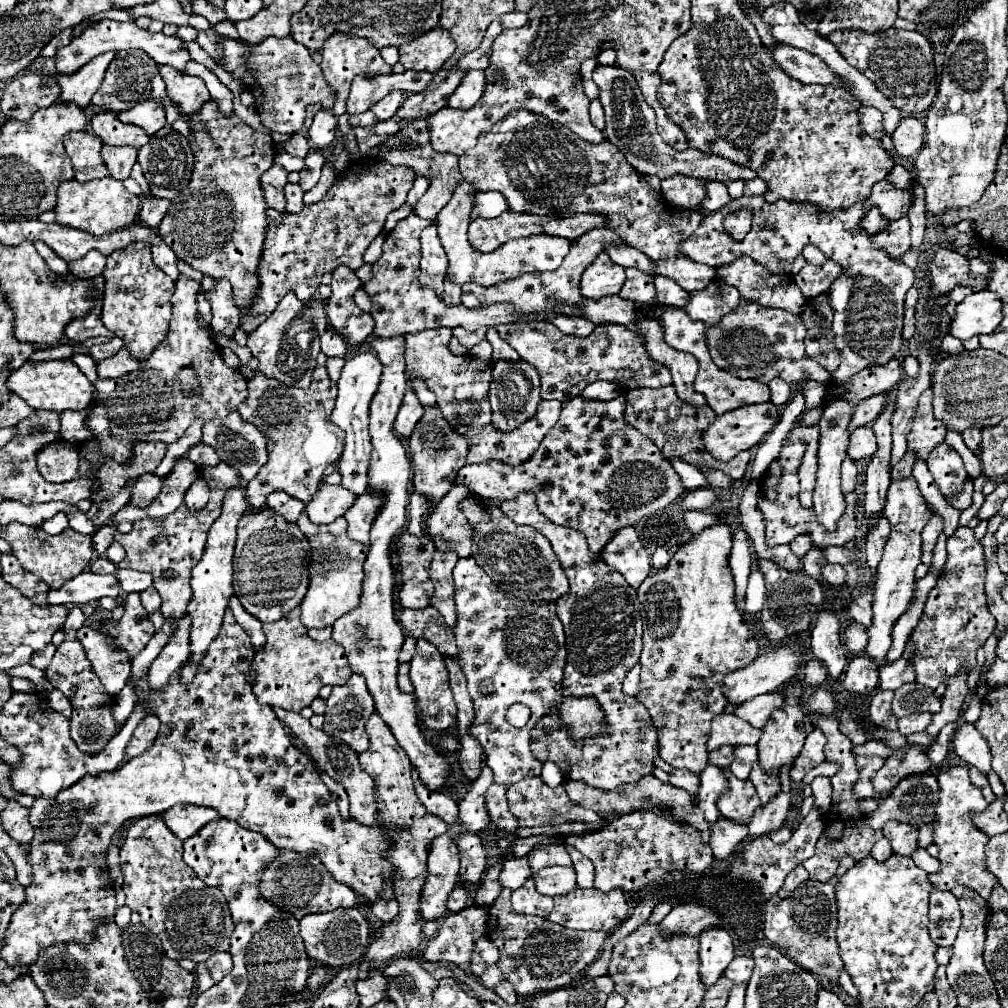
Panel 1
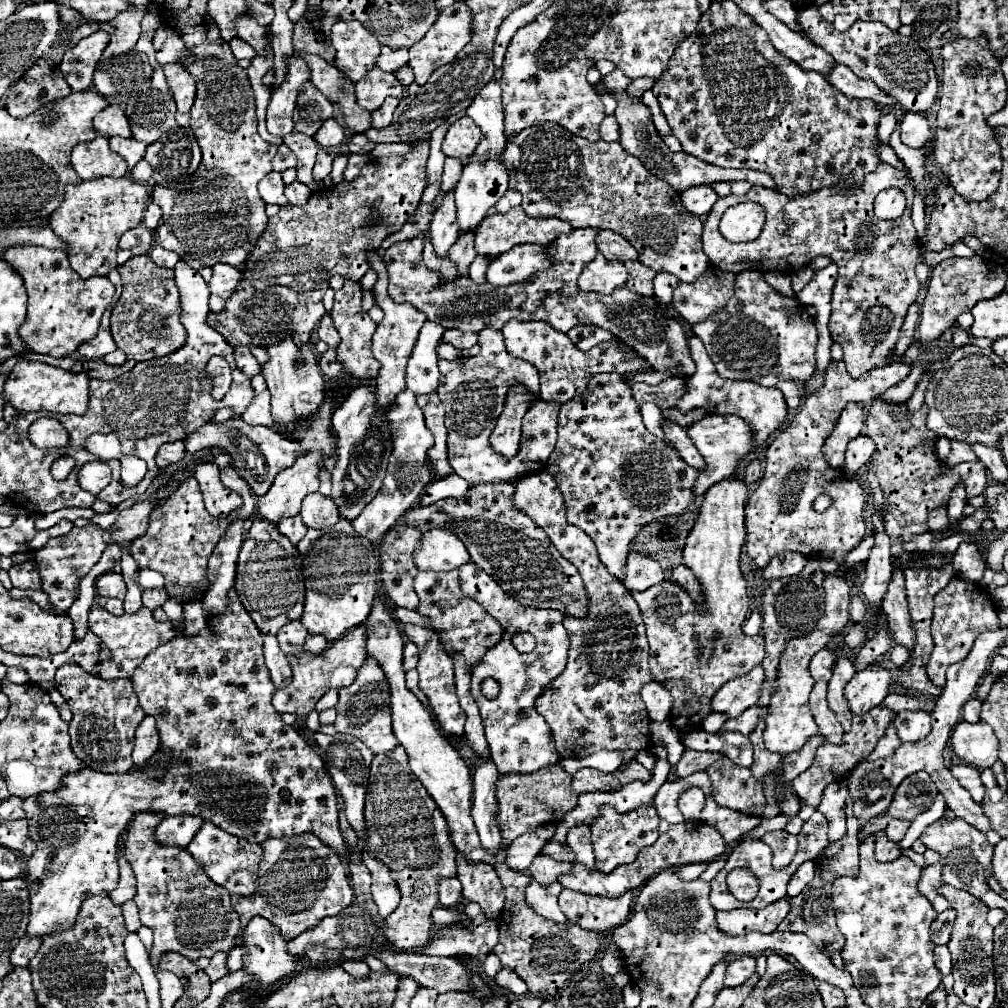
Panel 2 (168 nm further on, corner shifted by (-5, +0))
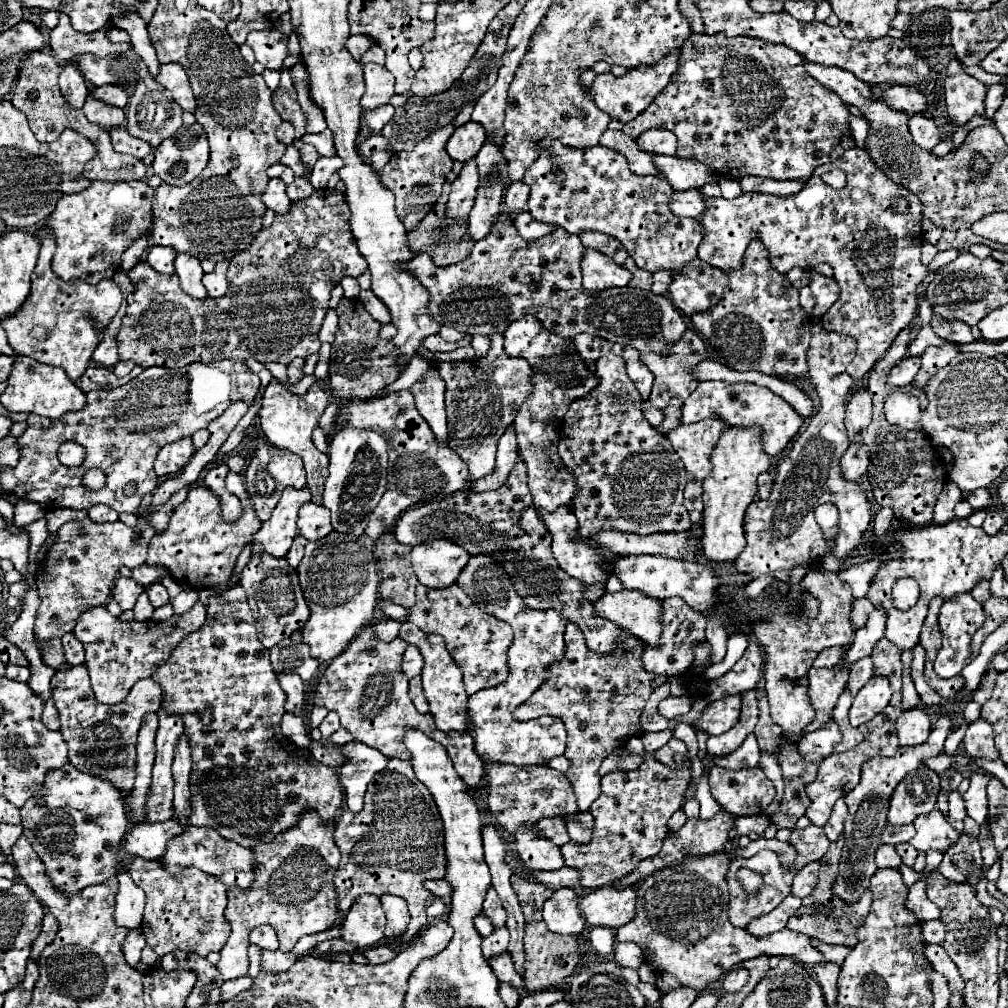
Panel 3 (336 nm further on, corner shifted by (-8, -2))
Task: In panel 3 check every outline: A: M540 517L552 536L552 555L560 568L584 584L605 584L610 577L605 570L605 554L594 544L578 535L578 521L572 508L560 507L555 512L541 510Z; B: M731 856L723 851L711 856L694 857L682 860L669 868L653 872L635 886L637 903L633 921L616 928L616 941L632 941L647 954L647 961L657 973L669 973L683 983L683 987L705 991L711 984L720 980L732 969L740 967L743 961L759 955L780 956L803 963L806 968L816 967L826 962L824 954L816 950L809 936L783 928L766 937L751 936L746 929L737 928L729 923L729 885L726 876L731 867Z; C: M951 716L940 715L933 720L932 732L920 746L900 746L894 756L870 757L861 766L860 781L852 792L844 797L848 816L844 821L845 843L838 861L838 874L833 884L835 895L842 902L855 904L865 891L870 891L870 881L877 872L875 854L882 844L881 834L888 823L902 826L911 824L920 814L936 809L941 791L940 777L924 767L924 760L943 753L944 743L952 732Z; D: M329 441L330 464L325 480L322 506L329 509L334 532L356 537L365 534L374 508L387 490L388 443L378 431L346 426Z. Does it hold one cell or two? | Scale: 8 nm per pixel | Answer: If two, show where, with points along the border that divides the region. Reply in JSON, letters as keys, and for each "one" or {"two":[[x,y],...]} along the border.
{"A":"one","B":"one","C":{"two":[[923,767],[912,769],[891,793],[886,811],[888,822]]},"D":"one"}

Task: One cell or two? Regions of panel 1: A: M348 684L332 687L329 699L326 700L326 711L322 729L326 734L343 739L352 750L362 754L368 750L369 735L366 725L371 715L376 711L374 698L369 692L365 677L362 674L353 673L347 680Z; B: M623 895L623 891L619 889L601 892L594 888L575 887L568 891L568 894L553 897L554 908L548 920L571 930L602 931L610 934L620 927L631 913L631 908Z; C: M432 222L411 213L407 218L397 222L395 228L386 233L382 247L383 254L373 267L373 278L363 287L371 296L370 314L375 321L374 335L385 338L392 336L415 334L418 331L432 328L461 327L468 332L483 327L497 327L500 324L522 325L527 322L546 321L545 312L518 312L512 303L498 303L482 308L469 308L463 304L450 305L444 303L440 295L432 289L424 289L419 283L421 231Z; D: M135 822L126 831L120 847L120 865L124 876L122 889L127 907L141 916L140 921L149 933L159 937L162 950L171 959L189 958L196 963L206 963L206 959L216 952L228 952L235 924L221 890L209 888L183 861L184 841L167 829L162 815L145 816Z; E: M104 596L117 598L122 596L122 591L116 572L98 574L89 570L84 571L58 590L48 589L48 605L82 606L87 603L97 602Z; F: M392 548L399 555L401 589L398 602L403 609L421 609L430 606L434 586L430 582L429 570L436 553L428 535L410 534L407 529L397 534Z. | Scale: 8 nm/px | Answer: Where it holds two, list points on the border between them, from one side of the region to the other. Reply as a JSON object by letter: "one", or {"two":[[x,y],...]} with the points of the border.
{"A":"one","B":"one","C":"one","D":"one","E":"one","F":"one"}

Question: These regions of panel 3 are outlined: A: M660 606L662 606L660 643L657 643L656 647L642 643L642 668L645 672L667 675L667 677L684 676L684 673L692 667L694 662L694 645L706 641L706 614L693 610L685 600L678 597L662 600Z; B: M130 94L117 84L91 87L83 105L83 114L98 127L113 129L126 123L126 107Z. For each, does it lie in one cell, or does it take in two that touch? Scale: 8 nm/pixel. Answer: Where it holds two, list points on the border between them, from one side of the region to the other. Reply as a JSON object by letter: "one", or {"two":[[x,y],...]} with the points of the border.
{"A":"one","B":{"two":[[91,92],[94,97],[117,105],[124,110]]}}

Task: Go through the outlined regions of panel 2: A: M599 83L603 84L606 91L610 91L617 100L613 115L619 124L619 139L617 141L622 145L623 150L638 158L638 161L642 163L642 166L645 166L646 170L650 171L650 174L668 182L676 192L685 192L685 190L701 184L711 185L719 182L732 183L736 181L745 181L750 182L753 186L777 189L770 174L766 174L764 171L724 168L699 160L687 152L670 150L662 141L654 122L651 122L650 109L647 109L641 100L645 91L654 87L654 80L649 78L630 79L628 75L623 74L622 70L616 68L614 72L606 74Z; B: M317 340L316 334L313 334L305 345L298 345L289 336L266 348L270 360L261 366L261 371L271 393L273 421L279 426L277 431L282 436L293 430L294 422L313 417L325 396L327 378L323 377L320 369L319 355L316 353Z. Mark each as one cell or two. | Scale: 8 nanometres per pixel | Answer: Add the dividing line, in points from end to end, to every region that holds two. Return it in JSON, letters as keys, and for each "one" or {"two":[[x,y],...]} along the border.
{"A":{"two":[[632,79],[626,90],[636,99],[640,99]]},"B":"one"}

